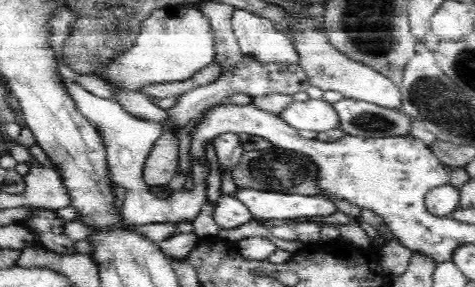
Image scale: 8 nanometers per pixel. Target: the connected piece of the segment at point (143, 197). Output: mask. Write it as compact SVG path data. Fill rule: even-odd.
M65 80L68 95L73 99L77 109L97 128L102 141L106 145L107 165L109 166L112 183L126 189L125 199L121 206L121 216L126 225L148 225L151 223L179 223L179 221L191 221L201 211L201 205L206 201L206 177L208 176L208 163L206 156L201 159L193 159L189 153L189 160L193 163L194 188L192 190L175 190L169 198L159 198L149 188L143 177L143 167L155 141L159 139L163 131L162 125L157 121L142 120L129 114L121 105L107 98L101 98L91 94L83 87L71 80Z

